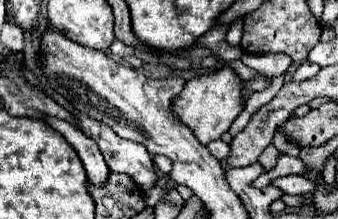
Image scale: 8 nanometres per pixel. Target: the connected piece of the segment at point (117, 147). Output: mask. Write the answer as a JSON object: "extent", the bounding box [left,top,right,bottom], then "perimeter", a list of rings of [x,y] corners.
{"extent":[74,112,156,190],"perimeter":[[[74,112],[74,116],[78,116],[80,130],[98,144],[112,172],[122,172],[132,176],[136,186],[142,190],[154,186],[156,182],[154,162],[146,152],[146,148],[142,148],[142,144],[122,140],[112,128],[108,128],[106,124],[98,124],[98,120],[90,120],[82,116],[82,112]]]}

